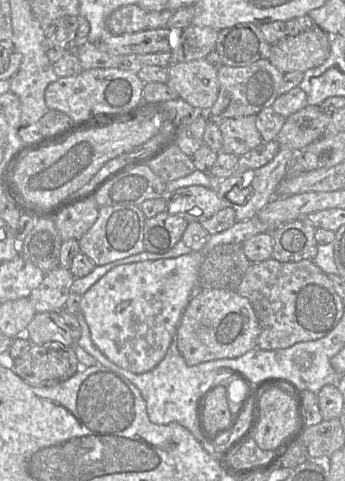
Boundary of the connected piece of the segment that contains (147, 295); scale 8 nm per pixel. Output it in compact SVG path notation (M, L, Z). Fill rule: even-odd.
M257 217L236 222L230 228L211 235L200 251L155 261L143 261L117 266L108 271L81 297L80 311L89 326L94 345L113 363L136 374L154 369L165 357L177 332L182 315L198 290L198 271L204 256L214 246L223 243L244 243L261 233L268 233L268 226Z

